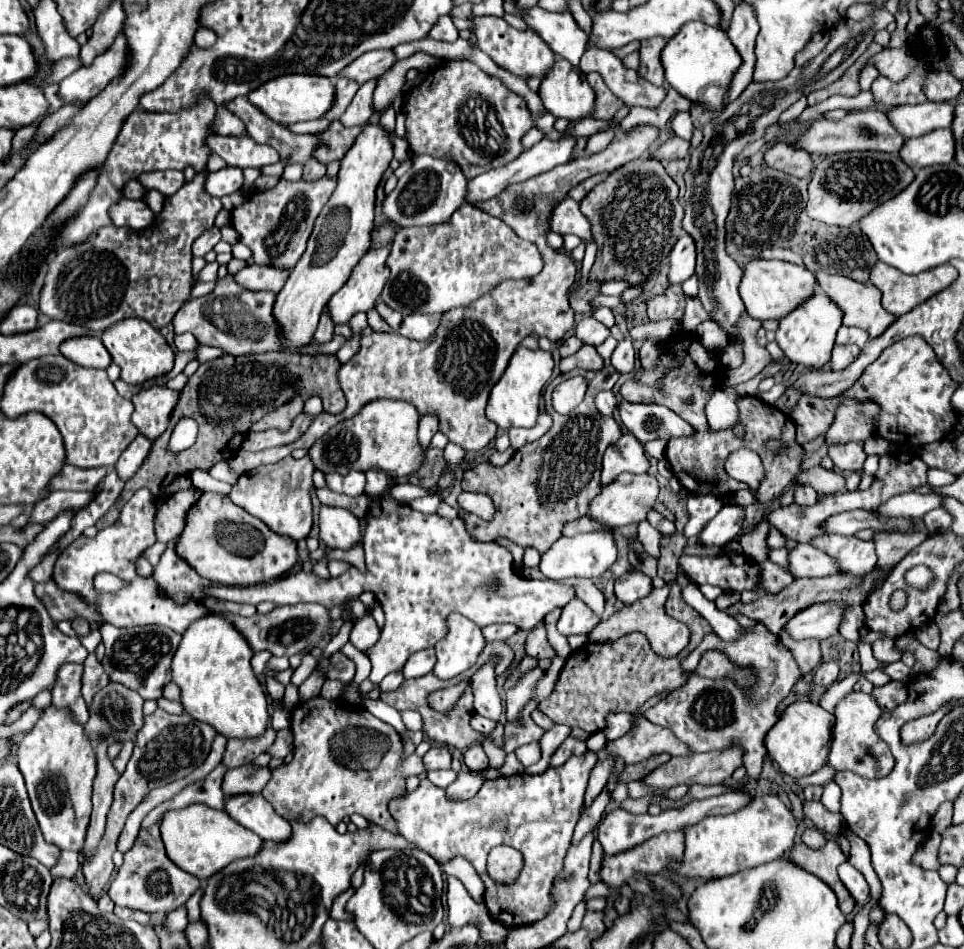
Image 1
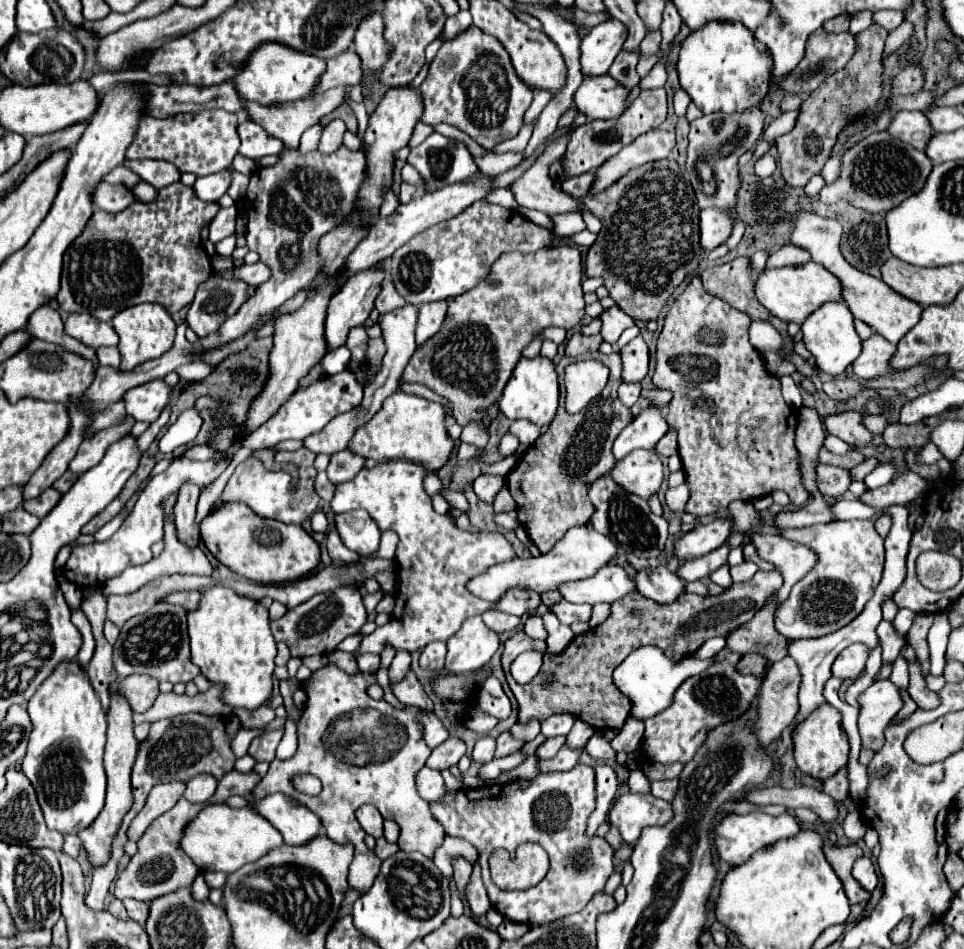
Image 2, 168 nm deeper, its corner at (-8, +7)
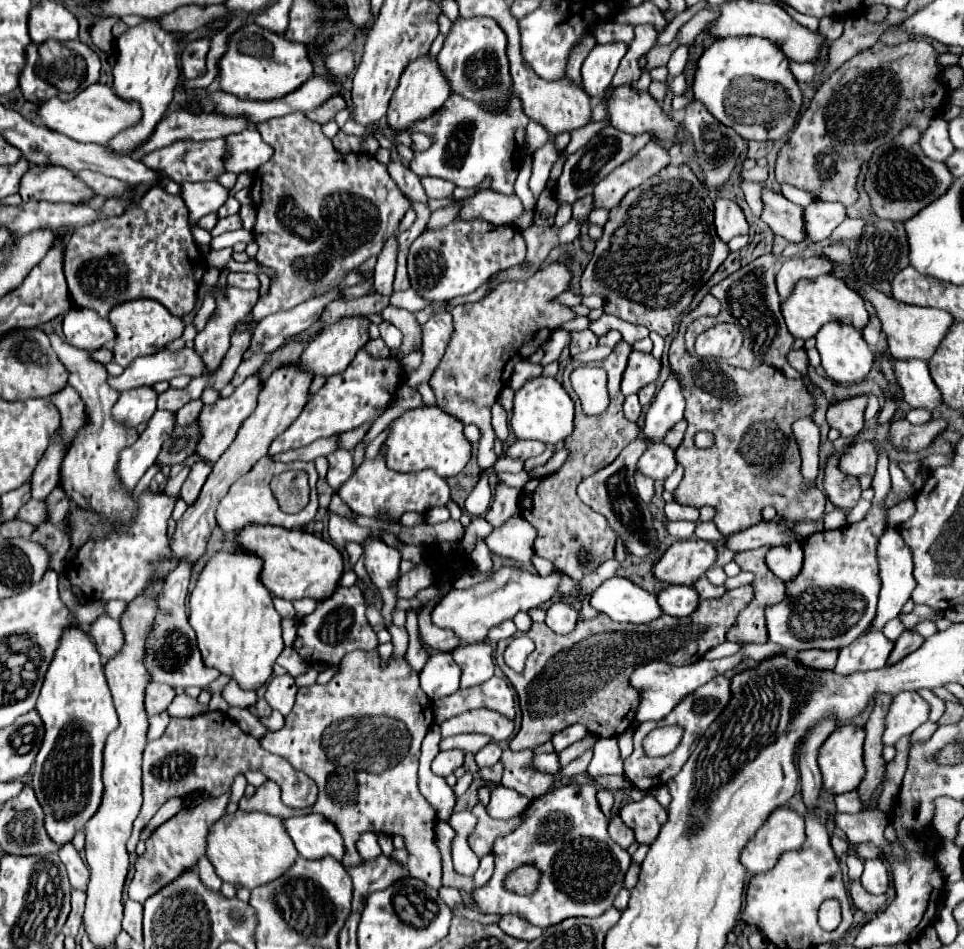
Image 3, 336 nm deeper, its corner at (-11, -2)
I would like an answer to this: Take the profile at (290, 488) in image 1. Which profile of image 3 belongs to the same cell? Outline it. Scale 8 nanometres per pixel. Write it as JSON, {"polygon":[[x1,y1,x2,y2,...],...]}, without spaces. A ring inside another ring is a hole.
{"polygon":[[262,457,244,477,240,477,232,487,230,491,226,493,226,497,220,501,218,505,218,511,216,511,216,521,218,521,218,527,226,533,240,533,246,525,280,525,280,527,286,527,286,529,296,529,296,527,306,527,316,511,318,511,318,493,316,493,316,481,318,481,318,471,314,467,314,463,304,463,304,461,294,461,294,463,276,463,272,461,270,457],[288,469,302,469,308,473,310,477,310,503,296,515,288,515,284,511,280,511,278,507,278,501,274,499,272,495,272,489,270,489,270,481,272,477,280,475,282,471,288,471]]}

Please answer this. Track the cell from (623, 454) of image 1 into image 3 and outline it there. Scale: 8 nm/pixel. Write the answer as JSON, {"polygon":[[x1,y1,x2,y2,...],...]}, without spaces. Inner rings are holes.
{"polygon":[[670,373,646,413,646,427,642,433,650,441,662,439,674,423,684,419,684,405,680,377,678,373]]}

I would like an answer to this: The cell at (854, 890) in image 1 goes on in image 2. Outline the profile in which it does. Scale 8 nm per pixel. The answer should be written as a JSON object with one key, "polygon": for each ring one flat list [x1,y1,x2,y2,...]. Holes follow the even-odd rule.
{"polygon":[[861,856,861,858,853,864,853,876,859,880,859,884,861,884,867,892,873,892,873,888,877,886,875,864,871,862,869,856]]}

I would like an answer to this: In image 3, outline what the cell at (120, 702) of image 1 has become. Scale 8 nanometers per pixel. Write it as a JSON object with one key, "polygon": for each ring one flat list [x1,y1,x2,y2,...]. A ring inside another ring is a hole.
{"polygon":[[164,683,148,685,148,689,146,689,146,713,148,713,148,717,166,711,168,705,172,703,174,695,176,695,174,687,170,687,170,685,164,685]]}

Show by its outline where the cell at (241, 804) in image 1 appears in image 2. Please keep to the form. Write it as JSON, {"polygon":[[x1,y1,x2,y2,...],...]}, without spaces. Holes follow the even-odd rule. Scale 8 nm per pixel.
{"polygon":[[265,796,265,800,255,800,253,808,265,816,265,820,281,832,285,844,291,846,305,844,323,830,321,820,291,796]]}

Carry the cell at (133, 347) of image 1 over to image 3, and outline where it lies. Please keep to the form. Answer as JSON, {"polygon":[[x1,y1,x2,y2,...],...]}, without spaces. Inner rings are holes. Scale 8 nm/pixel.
{"polygon":[[138,299,138,301,124,301,124,305,116,305,108,313,110,323,114,325,116,343,114,343,114,361,122,367,128,367,136,357,152,355,164,349,166,343,182,337,184,323,182,319,174,317,164,305,152,299]]}

